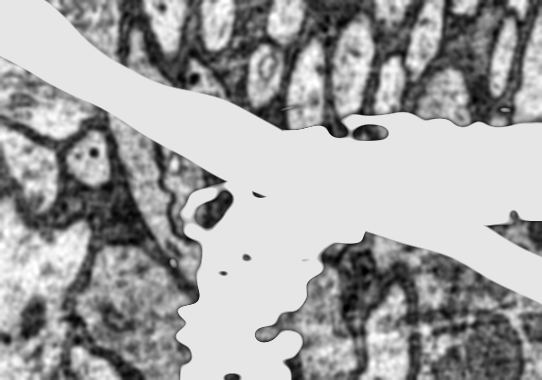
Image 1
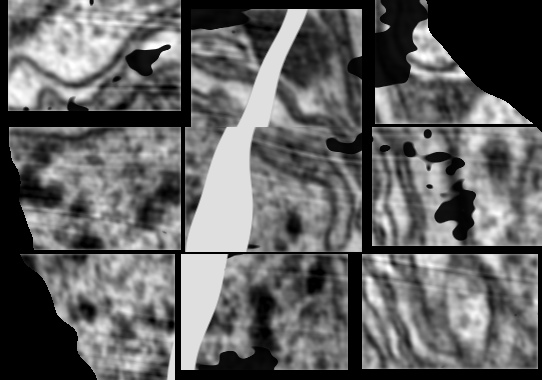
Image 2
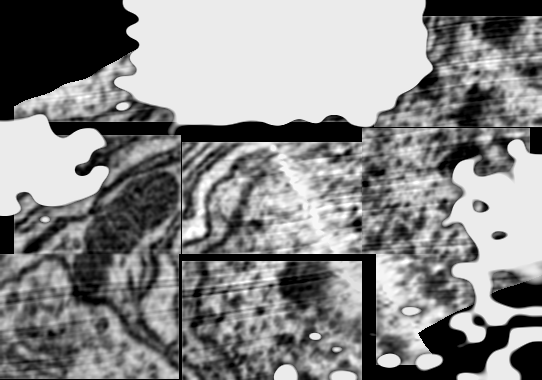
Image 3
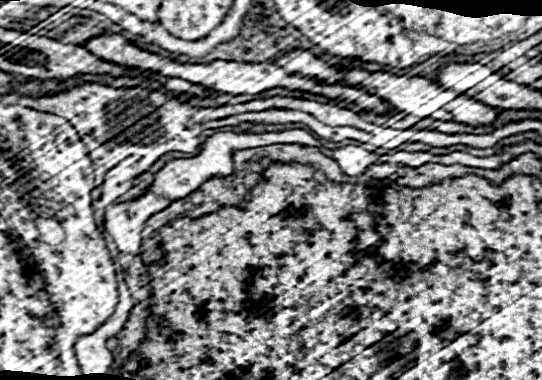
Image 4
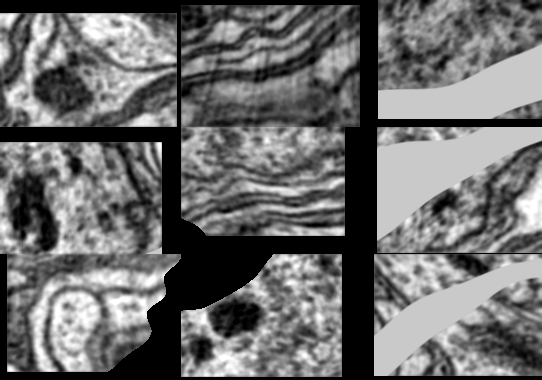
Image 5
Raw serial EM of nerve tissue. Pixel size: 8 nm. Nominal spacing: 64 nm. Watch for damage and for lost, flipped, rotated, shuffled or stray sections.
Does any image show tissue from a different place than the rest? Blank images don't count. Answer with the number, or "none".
1

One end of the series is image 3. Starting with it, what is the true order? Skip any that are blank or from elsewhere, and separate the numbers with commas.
3, 2, 4, 5

